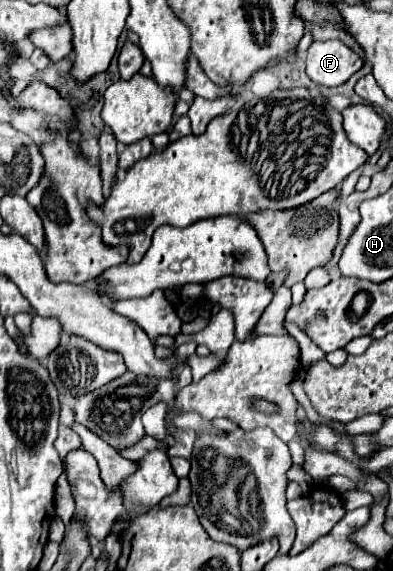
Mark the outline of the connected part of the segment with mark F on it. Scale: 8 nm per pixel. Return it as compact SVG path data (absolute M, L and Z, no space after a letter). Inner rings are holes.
M315 41L307 51L307 75L323 87L343 85L363 59L341 41Z

